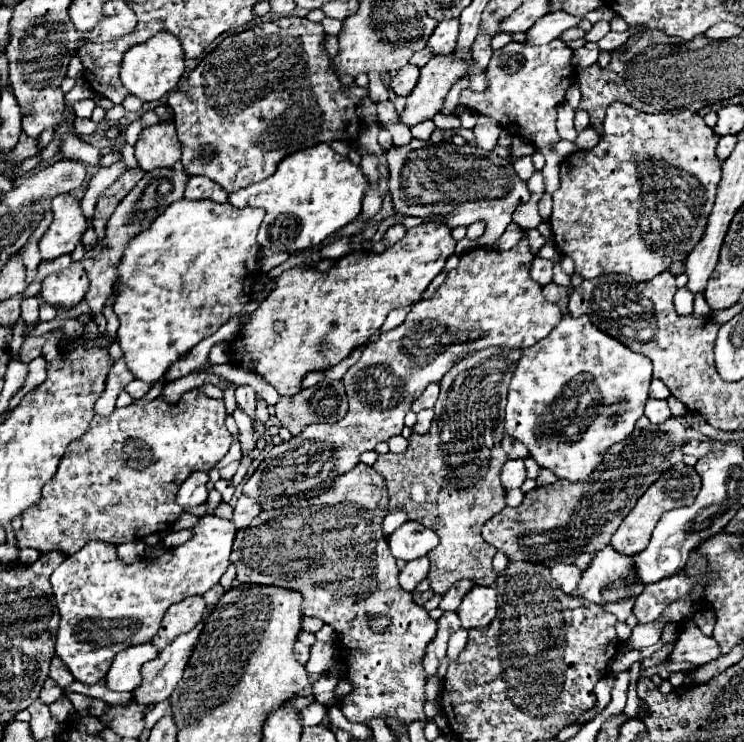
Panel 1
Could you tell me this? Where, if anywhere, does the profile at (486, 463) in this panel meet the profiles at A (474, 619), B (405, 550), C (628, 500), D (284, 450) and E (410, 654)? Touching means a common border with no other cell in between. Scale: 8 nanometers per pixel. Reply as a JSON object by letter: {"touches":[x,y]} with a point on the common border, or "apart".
{"A":{"touches":[482,584]},"B":{"touches":[429,528]},"C":{"touches":[483,527]},"D":{"touches":[480,350]},"E":{"touches":[385,486]}}

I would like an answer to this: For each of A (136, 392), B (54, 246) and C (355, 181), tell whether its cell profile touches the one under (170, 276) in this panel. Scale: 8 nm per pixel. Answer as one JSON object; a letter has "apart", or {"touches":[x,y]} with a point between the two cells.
{"A":{"touches":[142,380]},"B":"apart","C":{"touches":[261,221]}}

